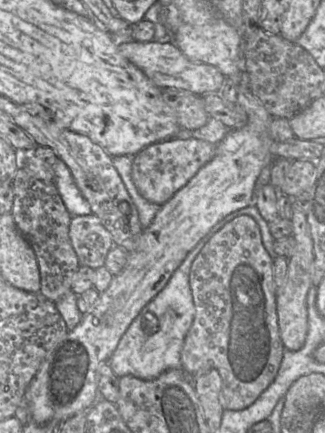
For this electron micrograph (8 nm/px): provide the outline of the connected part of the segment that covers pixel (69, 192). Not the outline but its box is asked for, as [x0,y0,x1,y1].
[53,160,91,217]

